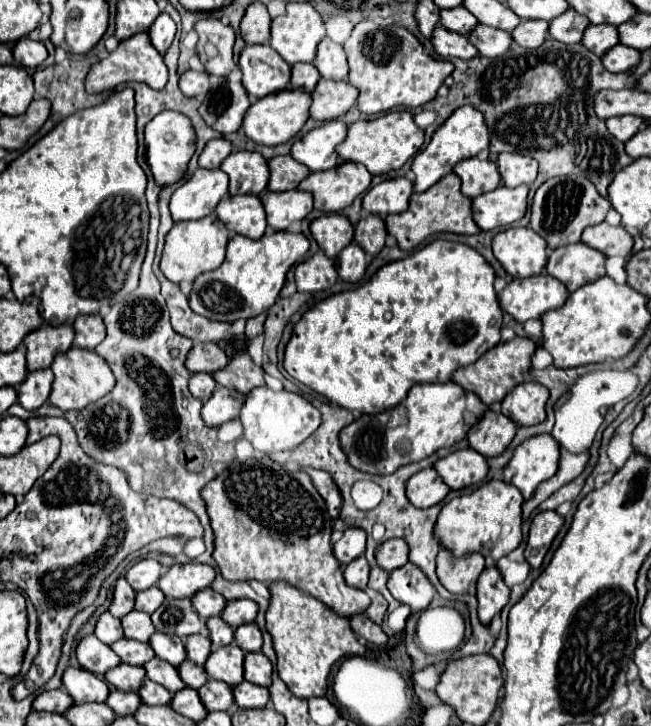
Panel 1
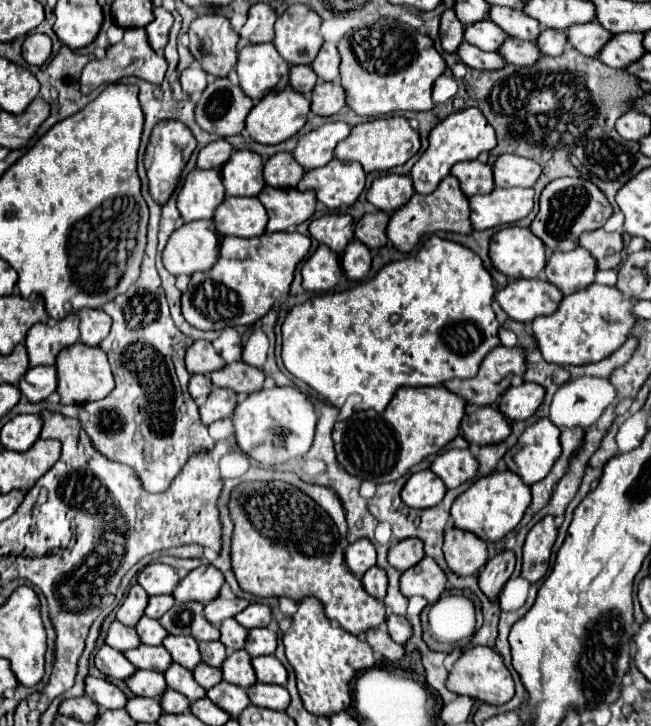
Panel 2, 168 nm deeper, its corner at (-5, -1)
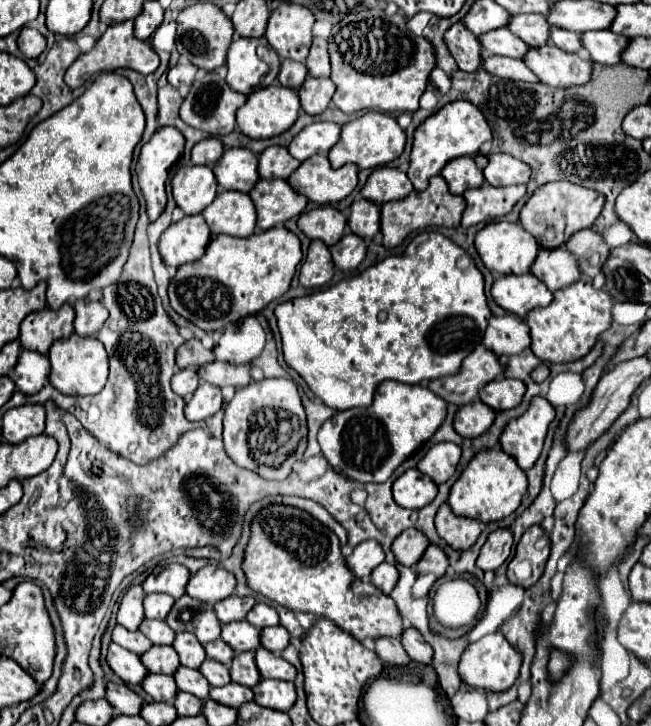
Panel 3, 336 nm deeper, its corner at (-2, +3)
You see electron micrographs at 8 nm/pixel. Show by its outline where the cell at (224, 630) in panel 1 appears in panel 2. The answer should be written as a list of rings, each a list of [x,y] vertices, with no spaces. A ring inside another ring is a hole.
[[[229,618],[229,620],[223,620],[221,624],[221,642],[227,646],[227,652],[235,652],[235,650],[243,650],[245,648],[245,640],[247,640],[247,634],[249,630],[243,628],[237,620]]]

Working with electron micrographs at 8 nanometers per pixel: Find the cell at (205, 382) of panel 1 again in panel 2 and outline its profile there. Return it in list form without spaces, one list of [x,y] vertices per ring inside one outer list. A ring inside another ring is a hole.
[[[193,374],[191,376],[191,380],[189,380],[189,394],[191,394],[191,398],[199,406],[207,400],[207,396],[211,394],[211,390],[213,390],[213,384],[211,384],[209,376],[203,376],[203,374]]]

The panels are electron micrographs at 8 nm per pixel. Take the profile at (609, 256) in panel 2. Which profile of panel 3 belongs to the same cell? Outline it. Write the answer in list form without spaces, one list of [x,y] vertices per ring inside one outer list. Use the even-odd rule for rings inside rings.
[[[592,228],[574,232],[570,236],[570,242],[566,242],[566,246],[570,248],[570,252],[576,254],[582,274],[586,274],[590,278],[594,278],[602,270],[604,262],[610,256],[610,250],[612,250],[604,242],[604,238],[598,232],[594,232]]]

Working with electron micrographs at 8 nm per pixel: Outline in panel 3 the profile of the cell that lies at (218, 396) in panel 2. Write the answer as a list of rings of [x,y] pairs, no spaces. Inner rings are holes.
[[[202,382],[198,386],[198,390],[192,394],[192,398],[186,402],[184,414],[192,422],[206,420],[222,408],[222,402],[224,402],[224,398],[222,398],[220,388],[208,384],[208,382]]]

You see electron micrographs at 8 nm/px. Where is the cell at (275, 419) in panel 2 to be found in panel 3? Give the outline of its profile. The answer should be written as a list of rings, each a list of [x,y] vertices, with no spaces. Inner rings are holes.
[[[264,378],[260,382],[254,382],[254,384],[248,384],[240,390],[236,390],[236,396],[226,404],[226,410],[224,410],[224,448],[228,452],[228,456],[240,464],[242,468],[248,468],[248,470],[254,470],[258,472],[260,476],[264,478],[272,478],[272,480],[280,480],[280,478],[286,478],[290,474],[290,464],[294,460],[298,460],[302,454],[304,454],[304,448],[306,448],[306,432],[308,432],[308,426],[306,426],[306,414],[304,414],[304,406],[302,406],[302,398],[298,394],[298,388],[292,380],[288,378]],[[264,408],[272,408],[272,410],[286,410],[288,414],[294,414],[300,422],[300,442],[298,442],[298,448],[296,452],[286,458],[286,462],[278,468],[272,468],[272,466],[260,466],[252,456],[250,456],[250,446],[248,446],[248,434],[250,434],[250,420],[252,416],[258,412],[258,410],[264,410]]]

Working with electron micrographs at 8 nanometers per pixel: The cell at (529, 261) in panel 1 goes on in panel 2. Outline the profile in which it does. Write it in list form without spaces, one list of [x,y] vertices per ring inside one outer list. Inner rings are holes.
[[[507,226],[491,236],[489,258],[505,276],[537,278],[545,268],[545,244],[529,228]]]

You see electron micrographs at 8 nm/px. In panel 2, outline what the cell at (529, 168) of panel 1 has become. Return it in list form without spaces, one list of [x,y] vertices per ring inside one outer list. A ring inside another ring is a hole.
[[[501,154],[493,164],[493,176],[497,188],[511,188],[511,186],[531,188],[537,182],[539,174],[541,174],[539,164],[515,154]]]

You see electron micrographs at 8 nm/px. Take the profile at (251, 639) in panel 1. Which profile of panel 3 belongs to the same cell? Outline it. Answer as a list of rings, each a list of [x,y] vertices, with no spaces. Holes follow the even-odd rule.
[[[270,626],[270,628],[264,628],[262,634],[260,634],[260,642],[266,650],[272,650],[272,652],[282,652],[288,642],[290,642],[290,634],[284,626]]]

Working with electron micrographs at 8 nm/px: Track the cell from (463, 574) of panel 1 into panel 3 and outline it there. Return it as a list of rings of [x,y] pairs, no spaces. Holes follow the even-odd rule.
[[[444,504],[436,514],[436,532],[442,540],[448,542],[450,548],[464,552],[476,544],[482,532],[482,524],[476,520],[460,520],[458,516],[452,516],[452,510],[448,504]]]

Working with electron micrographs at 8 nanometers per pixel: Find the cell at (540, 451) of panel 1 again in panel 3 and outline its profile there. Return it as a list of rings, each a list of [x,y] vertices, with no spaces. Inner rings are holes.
[[[536,398],[530,402],[530,408],[516,420],[512,420],[502,436],[500,444],[506,454],[510,454],[522,470],[530,470],[542,454],[542,446],[548,434],[548,428],[554,420],[554,408],[546,398]]]

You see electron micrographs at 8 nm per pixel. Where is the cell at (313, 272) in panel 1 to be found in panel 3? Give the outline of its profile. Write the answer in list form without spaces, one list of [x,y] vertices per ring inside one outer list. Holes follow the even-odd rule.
[[[312,240],[308,256],[300,266],[300,284],[304,288],[320,288],[334,276],[334,264],[328,246],[322,240]]]

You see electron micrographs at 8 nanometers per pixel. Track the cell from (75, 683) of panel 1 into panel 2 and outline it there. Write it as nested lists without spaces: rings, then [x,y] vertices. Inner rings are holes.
[[[87,676],[85,680],[85,692],[87,696],[91,696],[101,708],[125,708],[127,704],[127,696],[123,690],[119,690],[115,684],[111,684],[109,680],[101,680],[101,678],[93,678]]]

